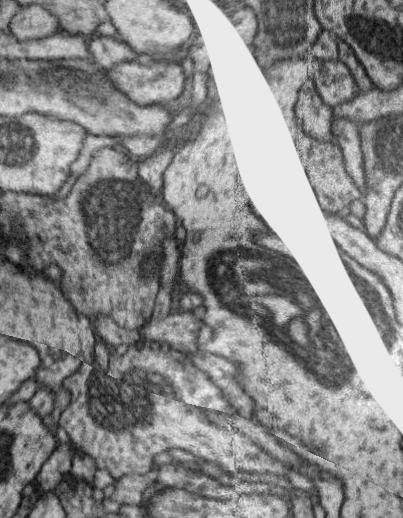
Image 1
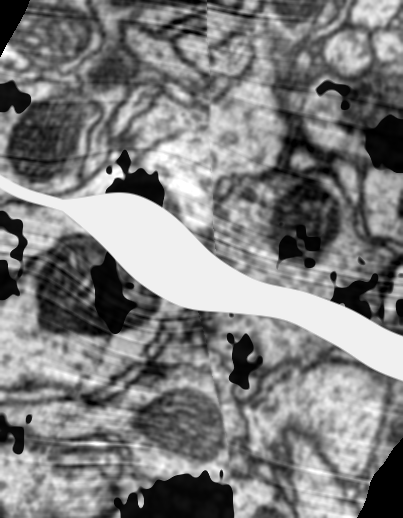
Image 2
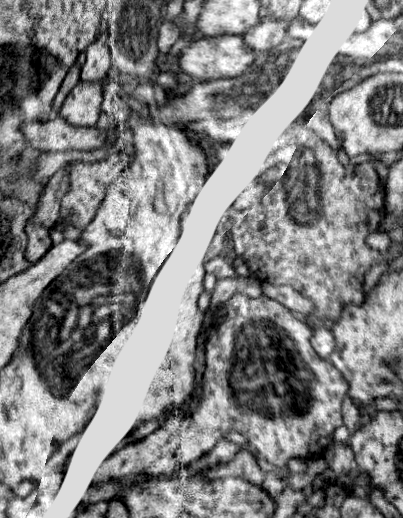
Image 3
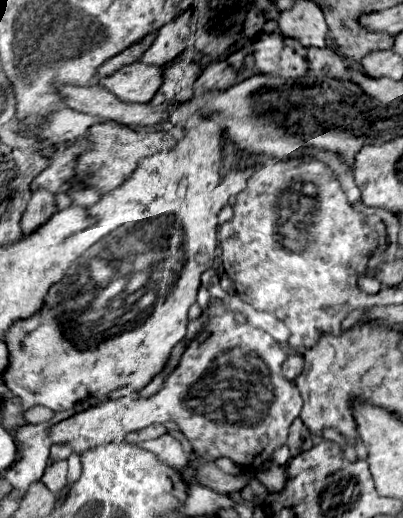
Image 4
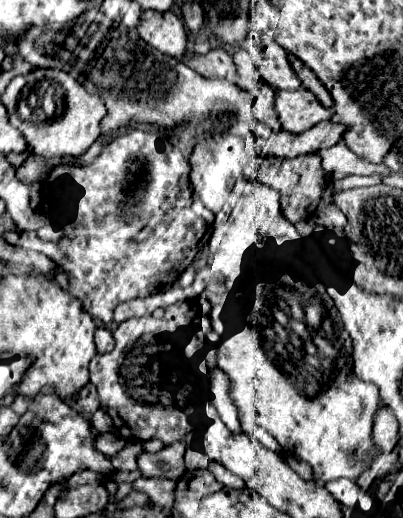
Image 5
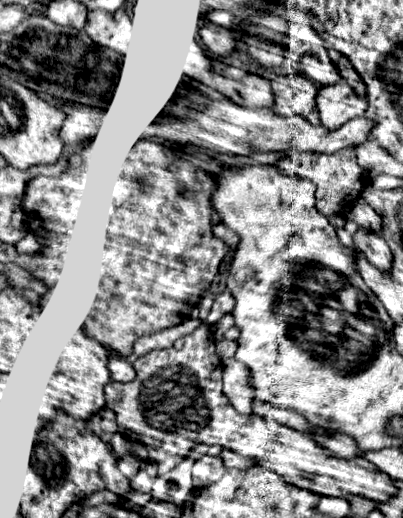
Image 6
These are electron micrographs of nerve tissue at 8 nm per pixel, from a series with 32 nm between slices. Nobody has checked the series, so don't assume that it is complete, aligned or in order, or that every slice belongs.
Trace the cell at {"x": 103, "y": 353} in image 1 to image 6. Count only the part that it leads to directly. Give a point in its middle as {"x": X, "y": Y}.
{"x": 122, "y": 373}

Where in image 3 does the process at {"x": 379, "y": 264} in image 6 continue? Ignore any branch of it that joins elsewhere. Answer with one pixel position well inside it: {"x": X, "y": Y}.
{"x": 39, "y": 245}

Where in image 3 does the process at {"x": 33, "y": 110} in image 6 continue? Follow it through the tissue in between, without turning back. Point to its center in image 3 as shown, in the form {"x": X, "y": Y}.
{"x": 376, "y": 117}

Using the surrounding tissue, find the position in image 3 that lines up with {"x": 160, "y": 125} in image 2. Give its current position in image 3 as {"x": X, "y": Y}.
{"x": 90, "y": 195}

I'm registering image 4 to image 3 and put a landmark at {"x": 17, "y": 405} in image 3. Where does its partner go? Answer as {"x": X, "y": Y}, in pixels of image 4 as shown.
{"x": 35, "y": 351}

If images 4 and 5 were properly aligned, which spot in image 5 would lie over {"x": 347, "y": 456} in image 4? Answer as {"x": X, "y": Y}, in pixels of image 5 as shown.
{"x": 26, "y": 405}

